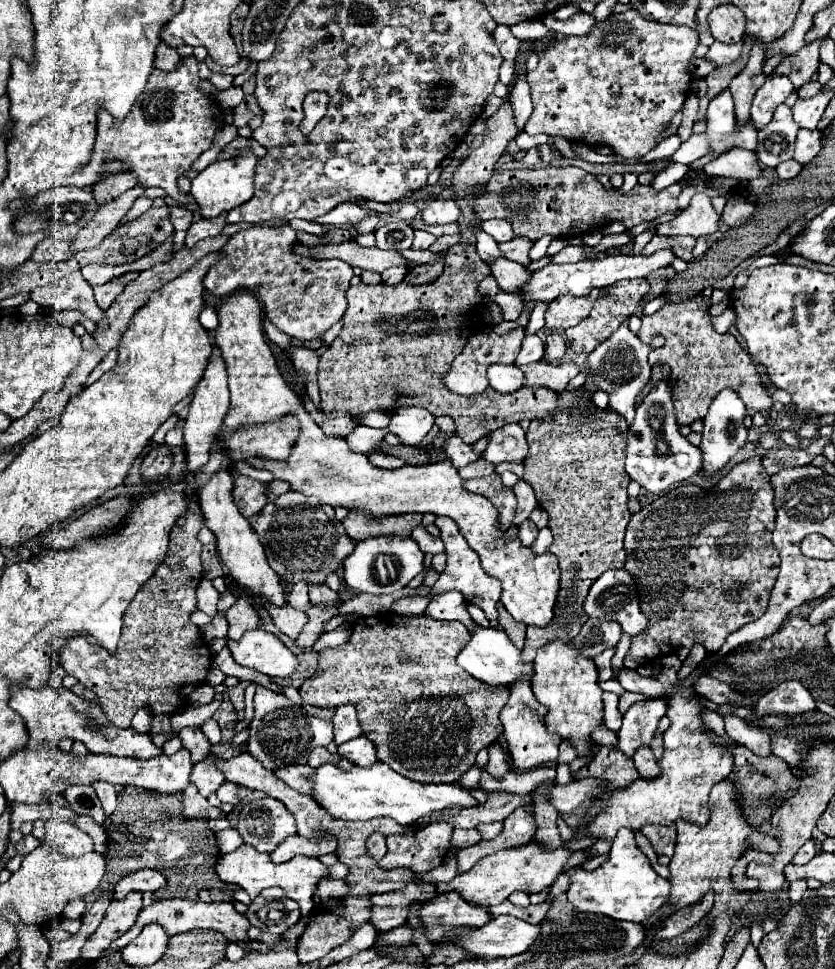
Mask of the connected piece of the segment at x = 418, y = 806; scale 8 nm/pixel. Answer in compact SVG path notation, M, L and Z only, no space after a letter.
M323 763L323 767L315 769L315 801L325 807L333 817L341 819L373 819L373 817L391 817L397 823L409 825L419 817L439 813L447 807L477 807L477 799L469 789L459 783L421 783L409 777L399 775L391 767L383 763L375 763L371 769L353 767L351 771L341 771L331 763Z

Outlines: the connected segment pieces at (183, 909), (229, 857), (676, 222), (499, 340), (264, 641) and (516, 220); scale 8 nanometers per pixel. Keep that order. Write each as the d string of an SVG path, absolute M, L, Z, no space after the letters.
M169 899L169 901L159 901L153 903L149 907L145 907L139 917L137 917L135 925L124 933L121 937L115 939L110 947L113 951L121 950L129 944L139 933L142 928L149 923L157 923L167 931L167 937L179 935L179 933L187 933L193 929L217 929L221 931L229 941L237 941L245 947L245 951L251 951L251 945L247 943L247 929L249 929L249 921L245 915L237 913L233 903L229 901L211 901L211 903L203 903L203 901L189 901L189 899Z
M241 845L235 851L231 851L227 855L221 855L215 869L217 869L217 875L219 875L221 881L239 885L241 889L245 889L249 893L251 899L255 899L265 887L281 887L289 899L299 903L303 915L309 915L311 909L313 909L311 899L313 899L313 889L315 889L317 881L327 877L327 873L329 873L329 867L323 865L319 859L313 859L313 857L299 857L297 855L291 861L275 865L269 859L269 853L259 853L251 845Z
M697 193L691 199L691 205L687 209L683 209L673 221L661 223L657 227L657 235L705 237L705 235L711 235L713 231L717 231L717 225L719 225L719 215L715 213L711 199L705 193Z
M521 325L511 329L509 333L505 335L497 335L491 327L485 327L485 329L479 329L475 331L469 339L467 339L467 345L463 347L463 351L459 353L459 357L455 357L451 369L447 373L441 375L441 381L443 385L457 393L457 395L477 395L477 393L483 393L489 383L487 383L487 377L485 377L485 371L491 363L505 363L505 365L511 365L515 363L515 357L521 349L521 339L523 339L525 333L521 333Z
M263 629L247 631L239 641L227 643L239 665L251 667L269 677L291 677L299 665L297 655L283 641Z
M541 167L541 169L517 169L517 171L493 171L491 179L479 193L471 195L471 207L479 221L507 219L515 235L539 241L543 235L571 239L583 237L591 231L603 231L611 221L621 221L627 229L651 223L659 215L675 213L681 185L673 183L663 191L651 185L635 185L629 193L617 189L605 189L595 175L579 167Z

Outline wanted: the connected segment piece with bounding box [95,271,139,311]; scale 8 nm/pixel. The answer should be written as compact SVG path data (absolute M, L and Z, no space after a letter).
M131 271L131 273L125 273L125 275L121 275L121 277L113 277L111 281L103 283L103 285L95 285L95 301L97 301L99 309L107 311L107 309L113 305L113 301L117 299L117 295L123 291L123 287L125 287L131 279L135 279L137 275L139 275L137 271Z

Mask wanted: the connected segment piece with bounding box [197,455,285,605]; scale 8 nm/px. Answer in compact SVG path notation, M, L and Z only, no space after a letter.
M223 455L221 469L217 473L213 473L209 477L209 481L205 481L197 489L197 493L199 493L197 499L199 499L201 513L205 517L205 525L215 533L219 557L227 565L227 569L231 571L231 577L237 583L241 583L243 587L247 587L253 595L265 595L275 605L285 603L283 589L281 589L281 583L279 583L279 575L269 567L265 551L263 551L263 545L259 543L259 537L253 531L249 519L245 515L241 515L239 507L235 505L235 499L233 499L233 477L231 477L231 471L229 471L229 457L227 455Z

